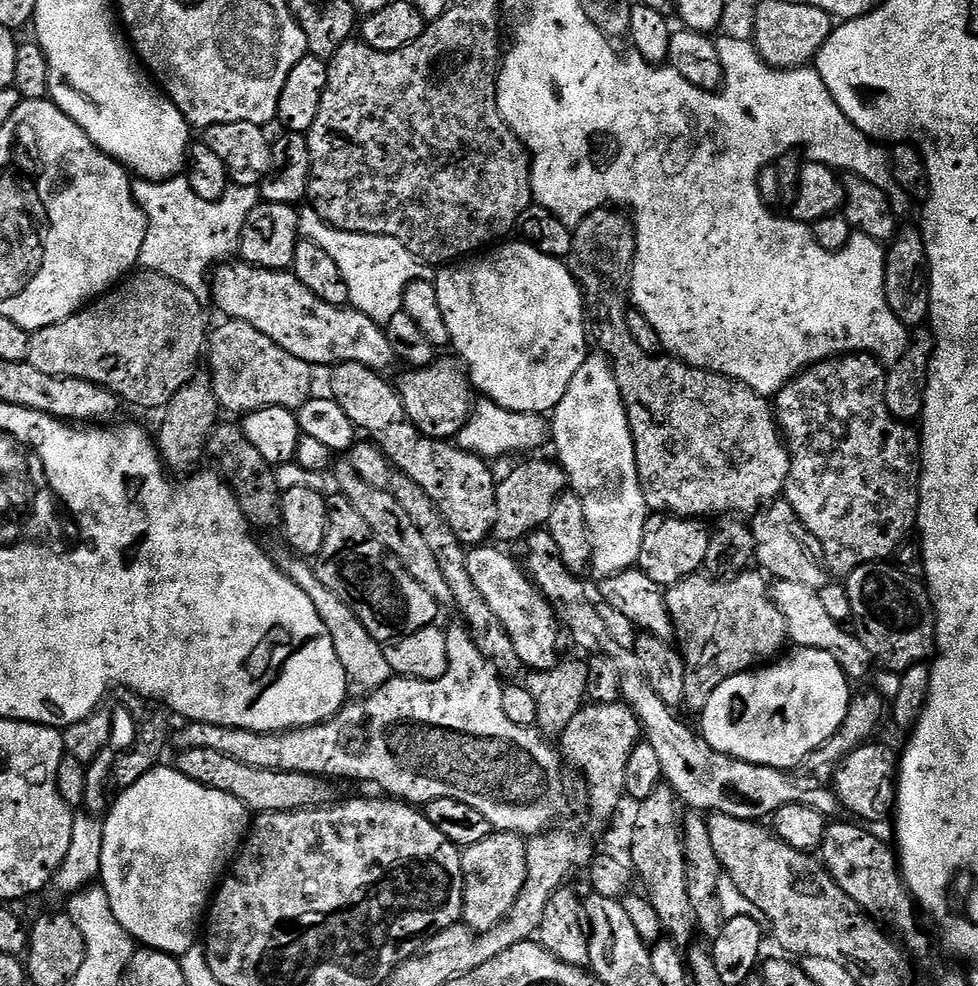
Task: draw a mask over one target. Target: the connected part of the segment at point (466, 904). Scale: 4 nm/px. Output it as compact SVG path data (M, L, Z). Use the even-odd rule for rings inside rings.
M493 831L480 842L461 851L460 869L463 872L463 923L476 933L486 933L505 919L516 902L519 892L527 878L526 872L526 850L527 841L515 833Z

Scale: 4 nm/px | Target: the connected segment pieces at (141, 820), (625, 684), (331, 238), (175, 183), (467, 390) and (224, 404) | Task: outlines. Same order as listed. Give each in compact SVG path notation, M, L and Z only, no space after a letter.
M157 766L151 768L142 778L138 778L138 782L134 782L134 786L130 786L125 792L121 792L102 821L104 837L102 838L101 868L98 880L110 898L110 910L114 910L114 918L118 918L122 930L126 930L137 945L145 948L157 948L158 951L166 952L168 955L177 958L184 956L186 950L197 947L198 933L201 931L202 921L205 919L209 903L214 895L212 875L216 872L216 864L223 862L224 855L228 851L231 853L233 850L239 849L250 827L248 809L245 808L242 802L238 802L238 798L231 796L229 792L202 786L198 782L186 778L186 774L182 774L174 766L168 766L168 768Z
M547 527L535 528L535 530L528 533L522 541L522 547L524 547L525 554L528 555L528 569L526 569L528 579L540 589L540 593L548 600L549 606L554 610L557 621L563 627L564 624L568 627L568 632L572 635L573 642L584 651L581 653L605 656L610 658L610 662L614 662L614 666L618 666L620 700L627 704L628 709L640 721L643 739L650 746L654 746L658 763L662 766L663 783L671 788L683 803L685 800L689 804L687 806L689 809L701 814L721 812L730 818L764 822L771 818L775 812L782 810L782 806L801 804L802 806L810 806L814 810L818 810L818 814L822 814L826 818L835 817L832 815L838 812L838 801L836 793L831 787L803 788L801 784L796 783L795 779L787 771L778 768L767 768L761 764L751 764L745 760L739 760L733 756L722 754L718 750L711 748L704 741L703 735L693 725L692 729L690 725L676 720L677 713L674 709L666 706L666 702L662 702L662 698L658 698L658 693L654 691L654 686L650 686L650 682L646 682L646 678L642 674L642 666L638 663L635 651L632 648L618 646L618 642L614 642L614 638L611 637L610 632L606 630L606 626L602 622L597 605L595 603L592 605L592 600L588 597L588 592L584 589L583 582L580 581L581 577L568 569L562 554L558 550L558 542L554 542L554 534L549 532Z
M310 206L299 209L300 235L305 240L314 242L330 258L334 258L342 278L346 278L348 304L373 320L375 324L386 326L394 314L404 307L404 291L410 282L421 279L425 275L425 265L402 246L394 238L375 236L374 234L354 234L346 230L329 228L328 224Z
M182 174L164 181L143 181L140 187L142 194L140 193L138 202L147 218L147 230L140 250L139 265L145 271L162 274L163 277L178 282L190 290L197 300L207 301L210 296L209 274L216 265L227 261L237 253L246 218L249 217L250 211L254 210L254 206L261 203L259 187L229 185L226 194L218 202L207 202L198 198L188 178Z
M433 359L425 368L409 367L404 370L408 372L394 380L396 393L404 403L404 413L408 415L408 420L420 431L421 436L429 436L432 440L451 441L457 437L474 411L472 382L463 363L459 359L451 359Z
M225 319L216 329L211 329L206 340L206 360L212 371L210 381L219 407L226 413L240 412L247 414L270 406L282 406L298 410L313 399L312 372L313 365L305 360L286 354L266 334L254 330L241 320Z

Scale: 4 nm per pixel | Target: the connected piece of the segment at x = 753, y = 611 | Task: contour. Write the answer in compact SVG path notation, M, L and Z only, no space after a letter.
M745 570L731 578L688 576L664 593L674 640L684 658L687 707L703 709L723 680L775 661L781 655L780 647L789 643L786 622L766 595L765 577L752 571Z

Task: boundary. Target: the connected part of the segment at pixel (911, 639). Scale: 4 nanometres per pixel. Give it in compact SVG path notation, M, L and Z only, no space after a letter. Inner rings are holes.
M892 562L863 564L855 568L846 578L852 611L850 624L854 629L854 635L860 639L862 646L866 646L873 661L879 667L881 664L882 667L889 668L893 674L905 672L915 664L925 663L933 655L936 647L936 611L932 609L932 598L928 595L927 587L917 580Z

